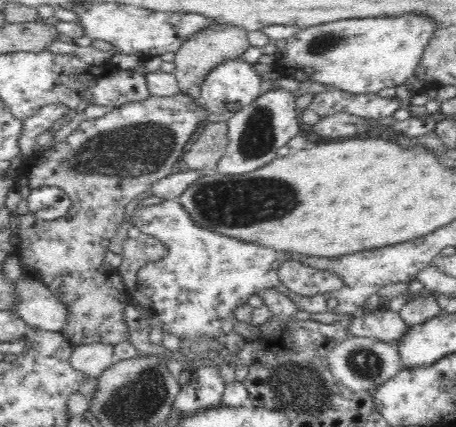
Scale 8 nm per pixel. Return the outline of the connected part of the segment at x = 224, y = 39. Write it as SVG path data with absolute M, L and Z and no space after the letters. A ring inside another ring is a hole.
M215 22L212 26L194 33L189 39L186 39L174 57L176 66L173 72L179 84L179 92L191 96L196 101L200 96L201 86L206 75L217 67L217 64L228 59L239 58L249 49L247 32L245 28Z

